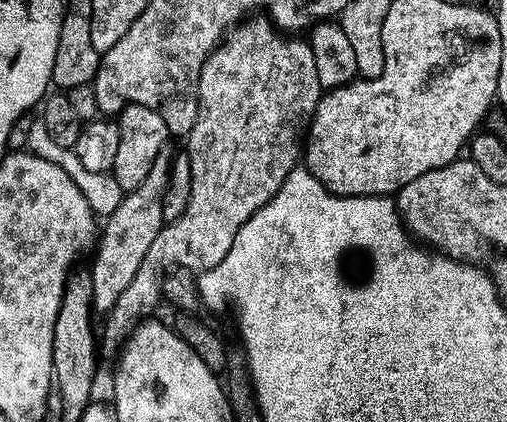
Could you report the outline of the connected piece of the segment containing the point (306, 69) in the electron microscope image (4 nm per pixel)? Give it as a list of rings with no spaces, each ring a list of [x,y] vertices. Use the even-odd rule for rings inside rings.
[[[251,16],[232,26],[214,52],[207,55],[199,77],[197,120],[193,120],[193,128],[185,136],[185,152],[191,165],[189,204],[177,220],[163,225],[149,252],[145,252],[145,260],[141,260],[141,268],[137,268],[133,284],[117,296],[117,304],[113,304],[106,315],[103,334],[101,330],[104,355],[118,355],[131,331],[150,315],[147,313],[155,305],[160,305],[161,283],[168,272],[176,268],[196,272],[212,270],[229,256],[229,248],[233,248],[233,240],[245,220],[254,216],[279,191],[281,184],[285,184],[289,172],[300,165],[311,118],[324,93],[317,80],[316,61],[309,42],[299,36],[284,36],[267,16]]]

